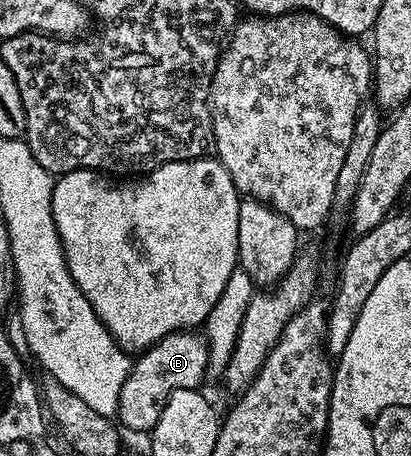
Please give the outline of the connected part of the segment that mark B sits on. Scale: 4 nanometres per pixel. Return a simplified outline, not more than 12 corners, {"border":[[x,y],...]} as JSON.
{"border":[[202,333],[166,334],[132,361],[122,429],[151,431],[175,390],[208,377]]}

